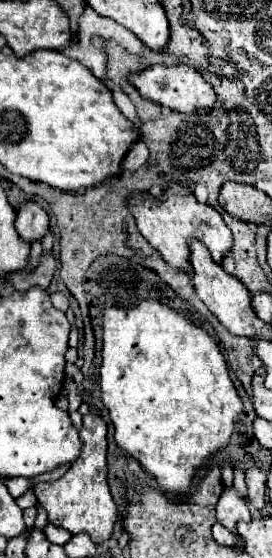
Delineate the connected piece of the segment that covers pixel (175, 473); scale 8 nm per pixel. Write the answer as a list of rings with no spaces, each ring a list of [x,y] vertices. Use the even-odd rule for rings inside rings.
[[[143,300],[133,310],[105,310],[101,400],[111,414],[119,448],[155,476],[165,492],[177,498],[187,496],[197,468],[207,464],[213,454],[229,444],[235,422],[243,412],[243,402],[229,378],[227,364],[215,340],[183,314],[155,300]]]

